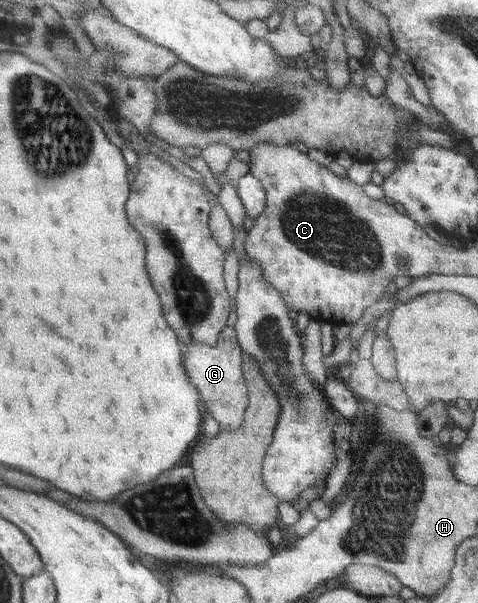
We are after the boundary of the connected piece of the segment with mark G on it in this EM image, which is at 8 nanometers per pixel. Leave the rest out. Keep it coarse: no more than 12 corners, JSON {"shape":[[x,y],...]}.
{"shape":[[235,327],[184,346],[183,369],[223,431],[250,404]]}

